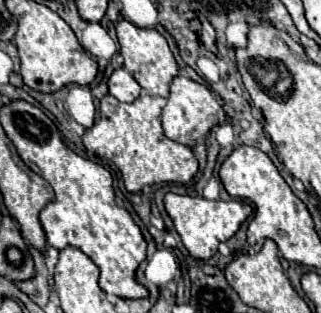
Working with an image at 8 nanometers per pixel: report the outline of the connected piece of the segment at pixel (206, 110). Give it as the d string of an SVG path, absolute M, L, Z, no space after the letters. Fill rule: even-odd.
M176 76L170 84L170 96L166 98L166 106L162 108L162 130L170 140L184 146L194 146L198 138L204 138L210 128L220 122L220 110L222 106L208 86L198 84L186 76Z

